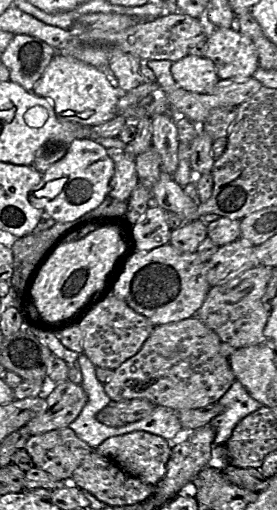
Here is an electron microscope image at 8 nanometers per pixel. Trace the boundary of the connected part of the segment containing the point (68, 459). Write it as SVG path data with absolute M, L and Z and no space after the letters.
M69 427L31 435L24 449L35 467L57 480L70 478L83 459L94 450Z

